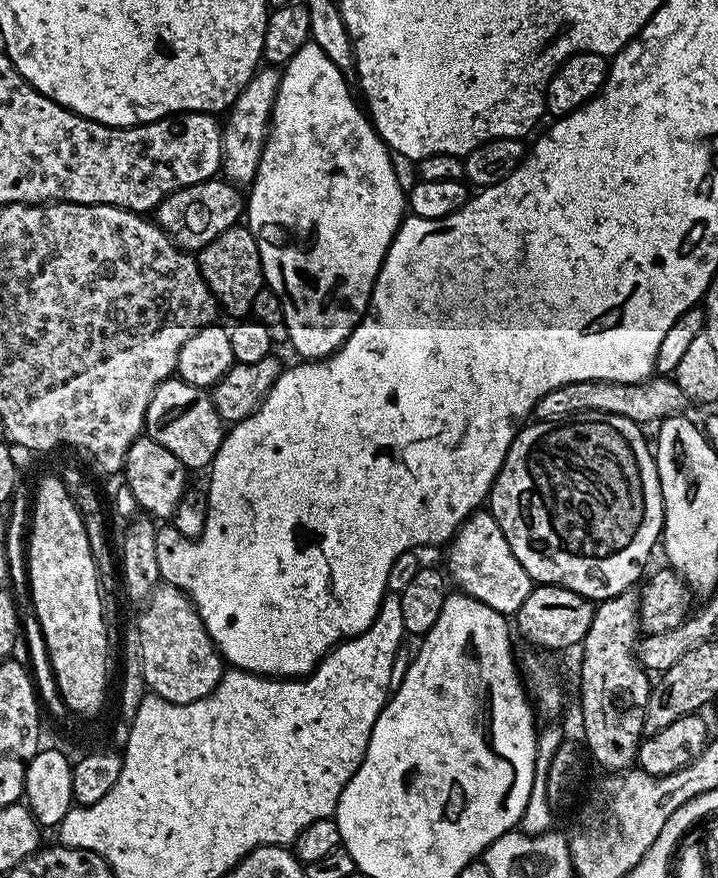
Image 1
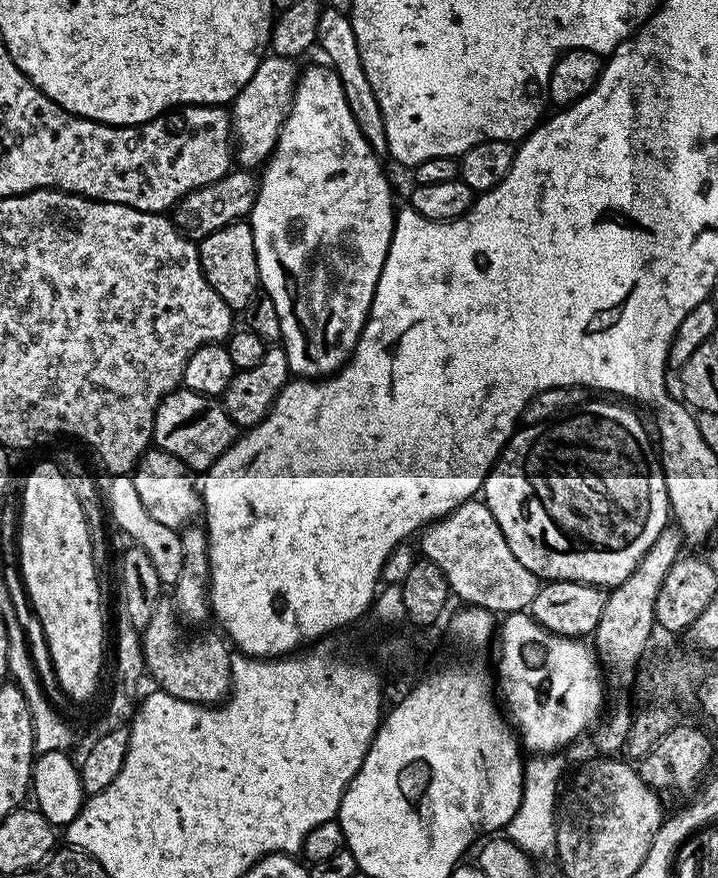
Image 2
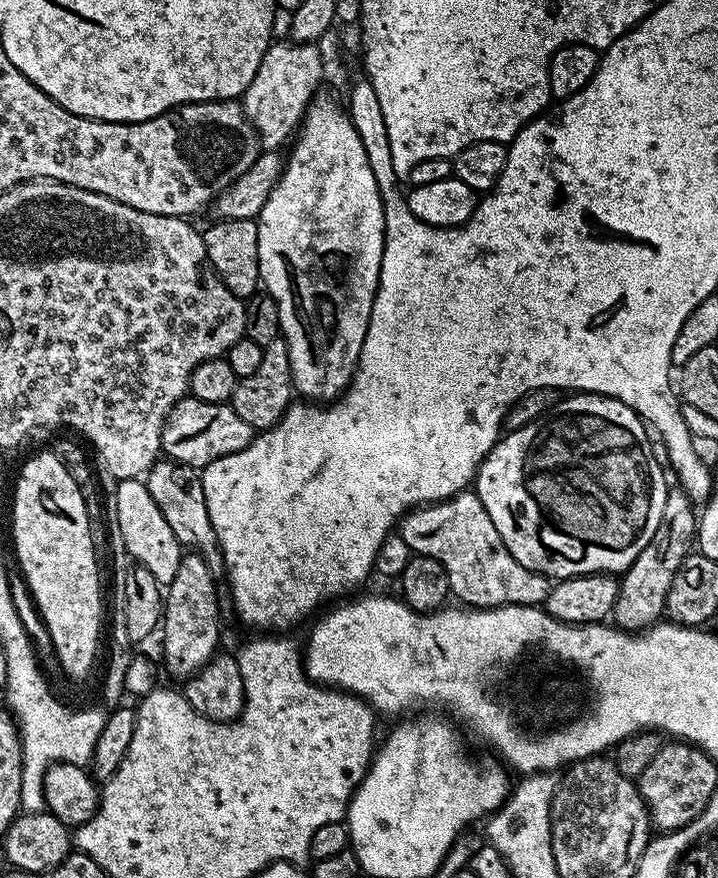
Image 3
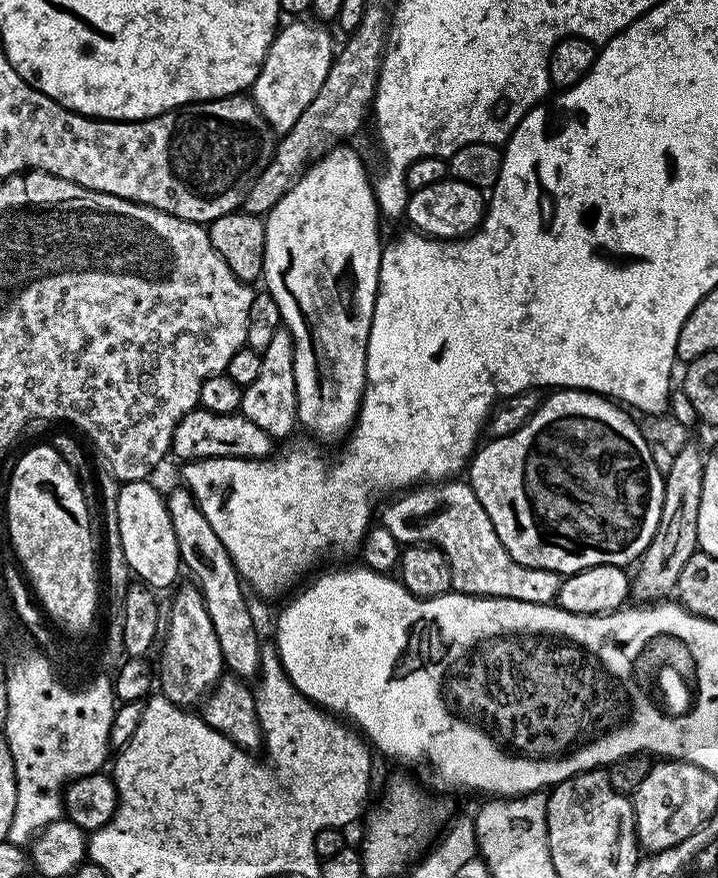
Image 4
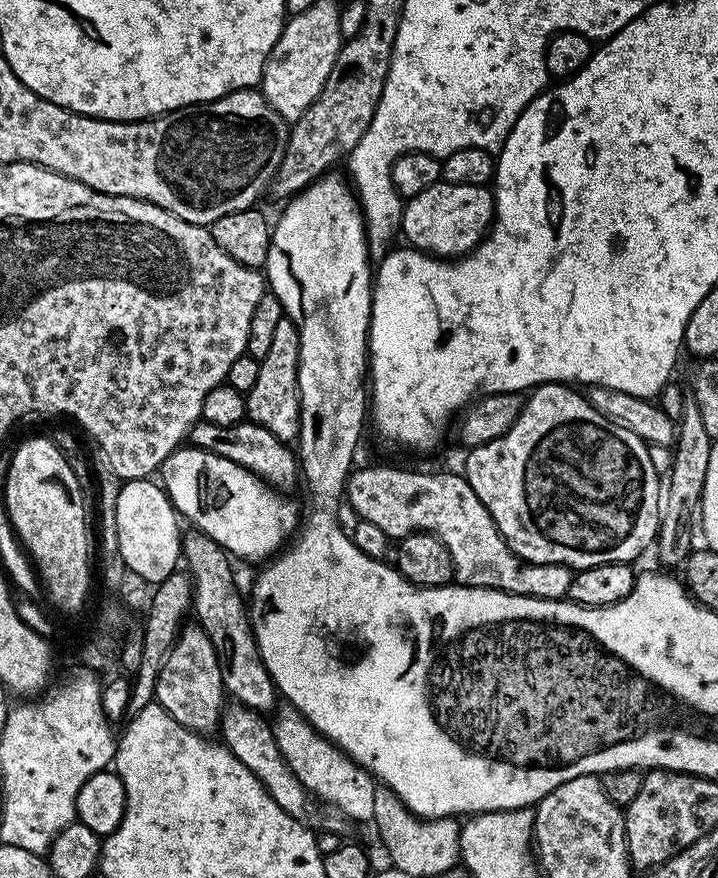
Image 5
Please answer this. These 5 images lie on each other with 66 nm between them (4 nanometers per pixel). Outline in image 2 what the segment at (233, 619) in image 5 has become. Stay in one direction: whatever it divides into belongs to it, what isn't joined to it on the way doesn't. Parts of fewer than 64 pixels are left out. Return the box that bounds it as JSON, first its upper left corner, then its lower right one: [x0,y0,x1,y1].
[131,447,202,530]

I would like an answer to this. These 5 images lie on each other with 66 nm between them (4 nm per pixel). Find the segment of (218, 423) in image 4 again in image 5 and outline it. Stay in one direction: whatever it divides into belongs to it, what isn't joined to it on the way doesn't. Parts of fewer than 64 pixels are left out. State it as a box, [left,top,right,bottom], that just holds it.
[190,420,302,490]

